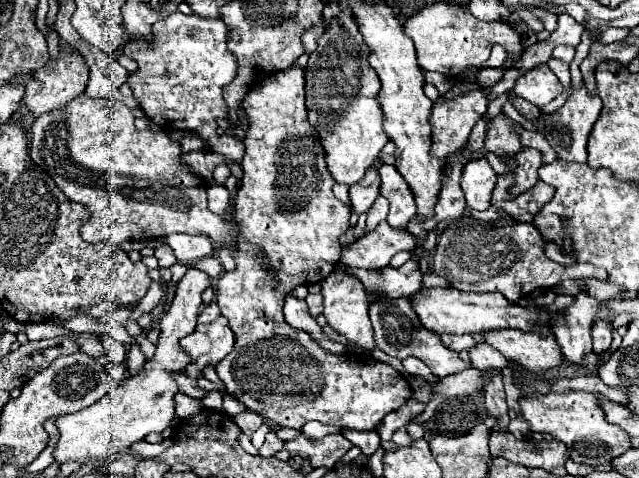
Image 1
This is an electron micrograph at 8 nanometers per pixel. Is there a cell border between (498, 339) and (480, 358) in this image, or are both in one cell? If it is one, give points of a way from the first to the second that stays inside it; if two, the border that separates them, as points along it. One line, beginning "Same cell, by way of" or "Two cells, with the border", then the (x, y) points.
Two cells, with the border (484, 343), (490, 345), (493, 349), (500, 351), (505, 357), (507, 357), (507, 359), (510, 359), (512, 362)

